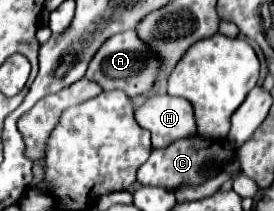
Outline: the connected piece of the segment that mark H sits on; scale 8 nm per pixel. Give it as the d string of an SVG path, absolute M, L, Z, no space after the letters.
M168 94L148 98L144 106L136 110L136 122L152 134L154 148L166 148L180 138L196 136L192 104Z

